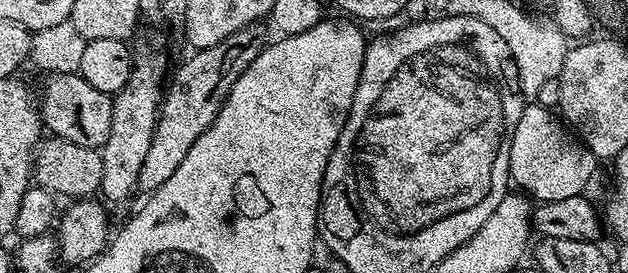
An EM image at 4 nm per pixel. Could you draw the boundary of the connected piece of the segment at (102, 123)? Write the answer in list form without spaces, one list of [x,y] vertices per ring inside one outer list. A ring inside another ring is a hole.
[[[56,73],[45,77],[46,85],[40,92],[40,111],[45,131],[51,137],[68,142],[76,142],[76,146],[88,146],[101,149],[108,142],[108,130],[112,130],[111,93],[96,90],[84,78],[74,73]]]

